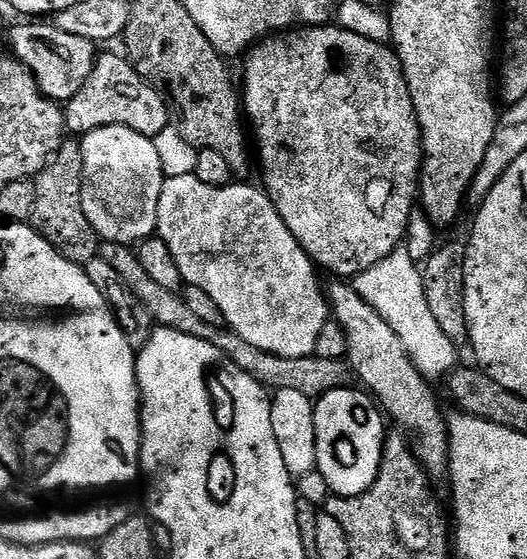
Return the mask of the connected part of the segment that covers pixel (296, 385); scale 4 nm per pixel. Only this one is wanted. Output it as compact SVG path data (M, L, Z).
M102 241L99 246L99 256L119 272L119 276L125 281L125 287L131 291L141 303L144 309L148 310L149 317L157 326L167 326L175 328L189 336L199 336L215 348L219 348L234 362L247 376L251 376L260 386L276 392L283 388L292 388L295 392L303 392L303 396L311 399L318 399L322 394L332 390L344 390L354 381L355 375L348 361L340 358L319 358L312 354L302 358L292 358L291 356L275 356L271 352L263 352L263 348L255 348L255 344L247 344L243 336L234 334L228 328L212 326L207 324L207 320L199 320L191 308L187 308L184 297L176 290L162 288L153 279L143 264L139 264L139 256L133 246L124 246L114 242Z

